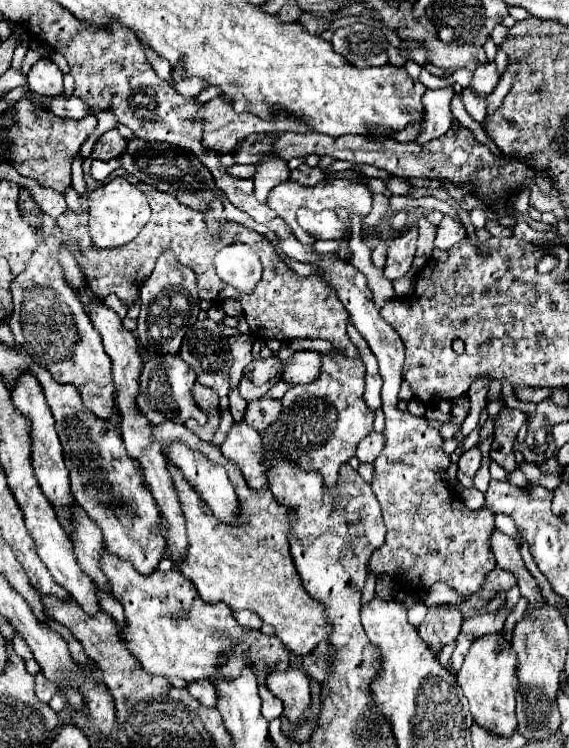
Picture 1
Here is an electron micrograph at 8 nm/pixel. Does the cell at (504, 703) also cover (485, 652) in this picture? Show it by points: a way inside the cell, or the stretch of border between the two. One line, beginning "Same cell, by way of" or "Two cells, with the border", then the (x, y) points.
Same cell, by way of (494, 689)

